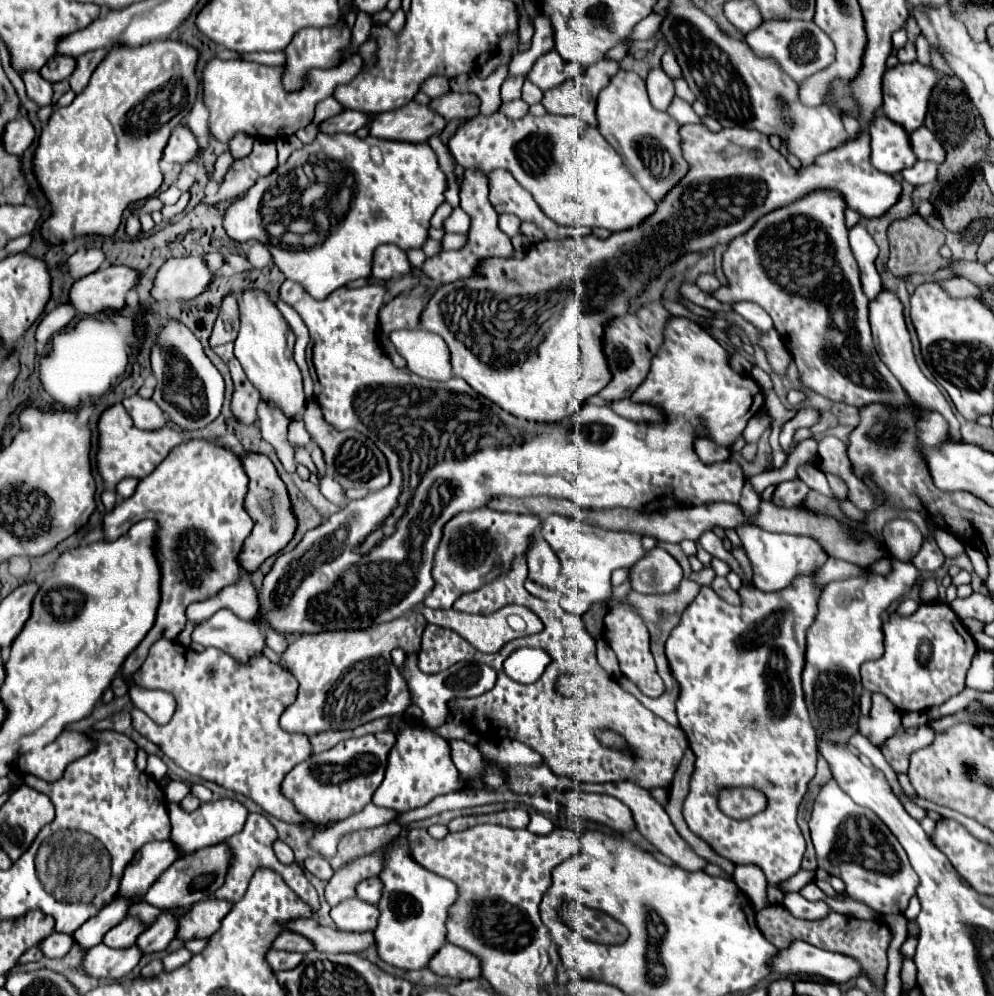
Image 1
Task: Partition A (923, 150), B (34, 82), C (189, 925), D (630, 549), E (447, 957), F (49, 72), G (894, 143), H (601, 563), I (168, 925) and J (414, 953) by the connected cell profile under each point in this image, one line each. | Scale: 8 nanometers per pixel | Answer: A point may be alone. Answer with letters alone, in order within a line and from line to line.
A
B
C
D H
E
F
G
I
J

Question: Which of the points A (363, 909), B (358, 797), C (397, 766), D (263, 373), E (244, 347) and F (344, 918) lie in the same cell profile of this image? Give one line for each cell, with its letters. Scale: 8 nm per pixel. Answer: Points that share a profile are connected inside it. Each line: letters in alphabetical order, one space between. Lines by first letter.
A F
B
C
D E

